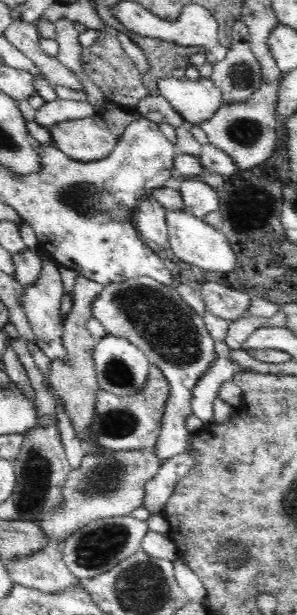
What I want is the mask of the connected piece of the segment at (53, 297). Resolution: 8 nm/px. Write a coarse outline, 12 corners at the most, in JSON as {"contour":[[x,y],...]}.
{"contour":[[41,253],[43,274],[25,288],[23,311],[51,361],[66,358],[58,312],[63,280]]}

